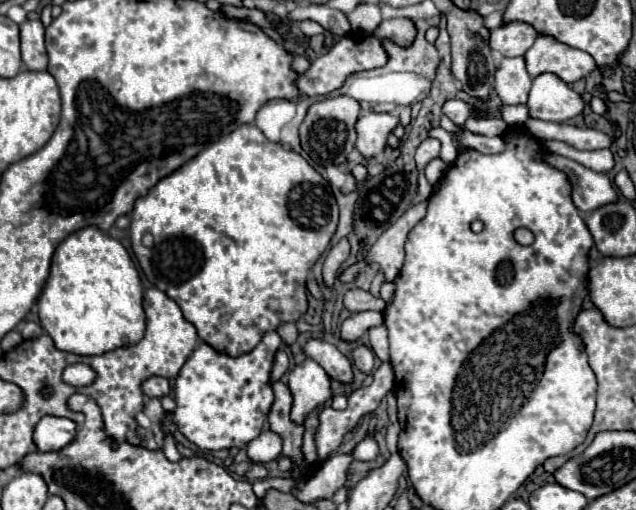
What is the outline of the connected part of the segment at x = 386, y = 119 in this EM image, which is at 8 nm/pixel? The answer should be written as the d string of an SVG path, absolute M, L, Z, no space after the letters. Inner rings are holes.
M377 112L361 114L355 122L355 132L357 132L355 146L365 158L381 154L387 146L389 132L395 130L397 124L399 118L395 114L377 114Z

